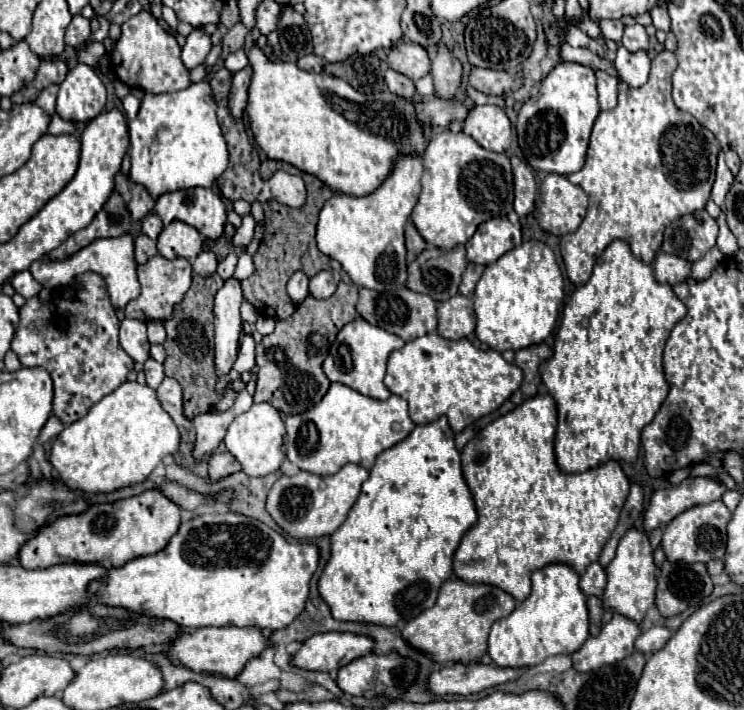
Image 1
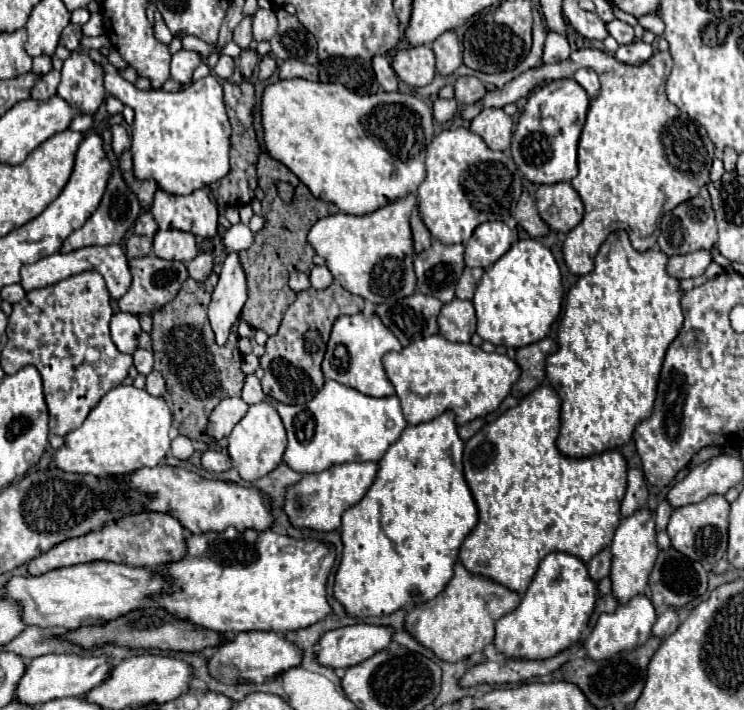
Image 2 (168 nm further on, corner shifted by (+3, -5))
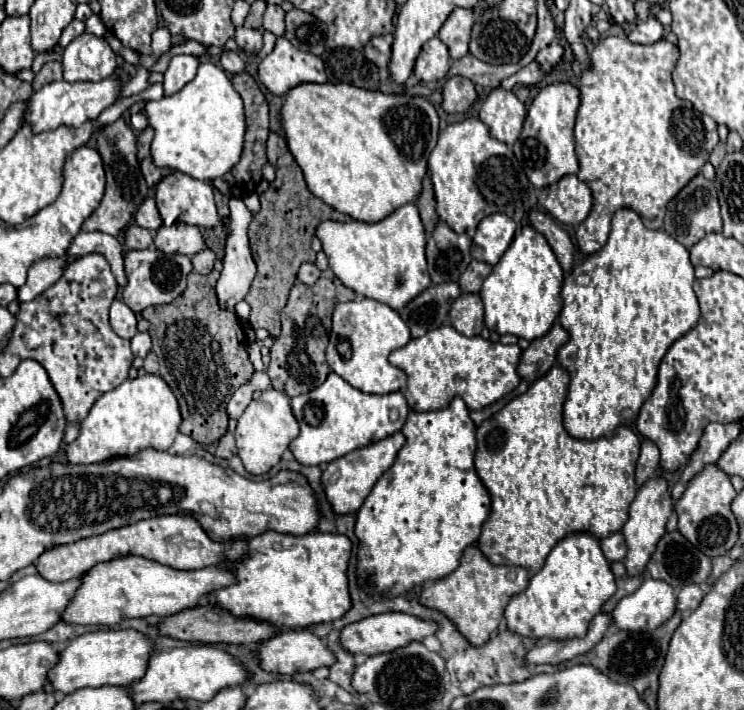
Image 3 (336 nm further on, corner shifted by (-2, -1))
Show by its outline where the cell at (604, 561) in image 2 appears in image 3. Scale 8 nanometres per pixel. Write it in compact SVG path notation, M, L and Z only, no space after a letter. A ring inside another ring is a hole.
M615 532L613 536L607 536L607 538L599 540L599 544L601 544L601 550L603 550L603 554L609 562L621 562L625 558L627 548L625 548L621 532Z

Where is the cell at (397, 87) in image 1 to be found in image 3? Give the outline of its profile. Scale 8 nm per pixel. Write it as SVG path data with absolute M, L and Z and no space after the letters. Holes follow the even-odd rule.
M381 36L371 38L363 52L365 52L365 56L375 66L379 66L379 70L387 70L389 68L389 62L391 62L391 44L387 44Z

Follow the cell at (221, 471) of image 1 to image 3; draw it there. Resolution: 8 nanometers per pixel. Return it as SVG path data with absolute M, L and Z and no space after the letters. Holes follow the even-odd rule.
M225 432L225 436L219 440L219 446L217 446L217 452L215 456L221 458L221 460L229 460L231 456L237 454L237 448L235 448L235 438L231 432Z

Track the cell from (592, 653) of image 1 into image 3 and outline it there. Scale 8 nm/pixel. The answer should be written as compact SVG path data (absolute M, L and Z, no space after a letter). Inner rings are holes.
M647 576L635 594L617 602L611 618L619 630L655 630L673 616L675 600L667 582Z

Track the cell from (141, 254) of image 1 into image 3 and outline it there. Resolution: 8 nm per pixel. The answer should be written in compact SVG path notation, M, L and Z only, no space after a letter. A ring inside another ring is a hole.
M129 226L125 232L125 246L129 250L143 250L153 244L153 234L141 226Z

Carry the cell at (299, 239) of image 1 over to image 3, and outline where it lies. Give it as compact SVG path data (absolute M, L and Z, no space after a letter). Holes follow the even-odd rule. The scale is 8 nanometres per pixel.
M273 132L269 134L267 158L269 164L277 170L277 178L269 184L269 190L261 194L261 210L253 216L253 222L249 226L251 252L257 264L257 274L249 294L245 296L245 302L251 306L249 324L255 330L267 328L275 338L281 332L279 314L287 304L289 290L295 284L299 266L303 262L315 262L315 252L311 250L315 228L319 226L319 222L335 218L335 210L309 192L303 172L291 156L283 136Z

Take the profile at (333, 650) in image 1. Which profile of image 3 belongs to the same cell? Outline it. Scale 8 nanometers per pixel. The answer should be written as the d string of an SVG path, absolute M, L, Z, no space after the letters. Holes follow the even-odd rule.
M387 612L387 614L369 616L369 618L363 618L359 622L353 622L349 626L345 626L341 630L339 642L343 642L343 648L351 650L351 654L373 656L373 654L393 652L395 648L407 646L413 640L423 640L425 636L435 634L435 630L437 630L437 626L433 622L425 622L421 618L415 618L415 616L403 614L403 612Z

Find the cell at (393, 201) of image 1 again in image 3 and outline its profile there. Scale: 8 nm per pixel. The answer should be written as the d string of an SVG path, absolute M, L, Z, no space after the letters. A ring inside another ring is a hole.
M415 202L397 208L381 222L369 224L369 222L359 222L359 220L349 220L349 222L325 220L317 226L315 236L323 244L323 252L327 254L329 268L347 288L355 290L357 294L365 298L383 302L391 306L393 310L401 310L409 300L413 300L419 292L423 292L431 284L431 278L427 274L427 264L425 264L425 230L423 230Z

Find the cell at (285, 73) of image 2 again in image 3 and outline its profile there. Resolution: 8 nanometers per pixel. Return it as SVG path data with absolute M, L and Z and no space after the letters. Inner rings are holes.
M277 38L275 50L259 64L259 80L277 96L301 82L325 82L323 60L297 50L289 40Z

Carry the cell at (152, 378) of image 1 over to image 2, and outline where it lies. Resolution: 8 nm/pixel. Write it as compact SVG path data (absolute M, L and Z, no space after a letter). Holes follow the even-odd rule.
M136 348L134 350L134 354L132 354L132 358L134 358L134 366L138 368L138 372L140 374L150 374L150 370L152 370L152 364L154 364L154 358L152 358L152 352L150 350L144 350L144 348Z

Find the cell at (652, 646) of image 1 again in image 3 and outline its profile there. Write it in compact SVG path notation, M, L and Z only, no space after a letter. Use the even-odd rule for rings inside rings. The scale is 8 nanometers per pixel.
M689 584L689 586L685 586L685 588L679 592L679 596L677 596L677 610L683 612L683 614L693 612L693 610L699 606L701 598L703 598L701 588L699 588L697 584Z

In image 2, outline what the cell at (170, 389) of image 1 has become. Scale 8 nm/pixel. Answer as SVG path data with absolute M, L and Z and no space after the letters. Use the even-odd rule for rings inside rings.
M152 370L148 376L146 376L146 390L154 396L164 396L166 398L166 384L164 384L164 378L160 372Z

